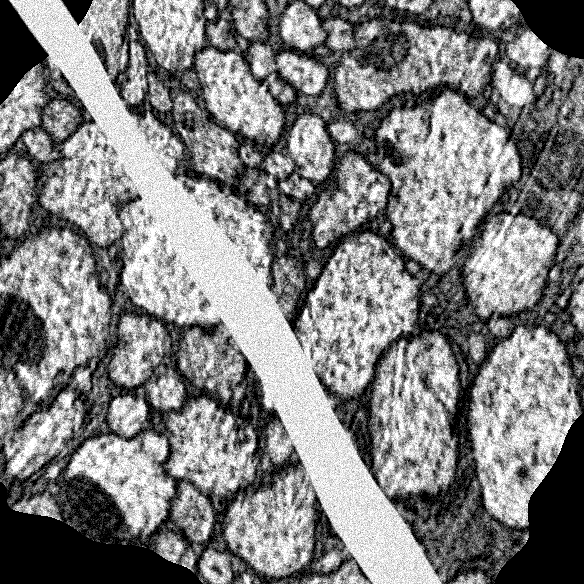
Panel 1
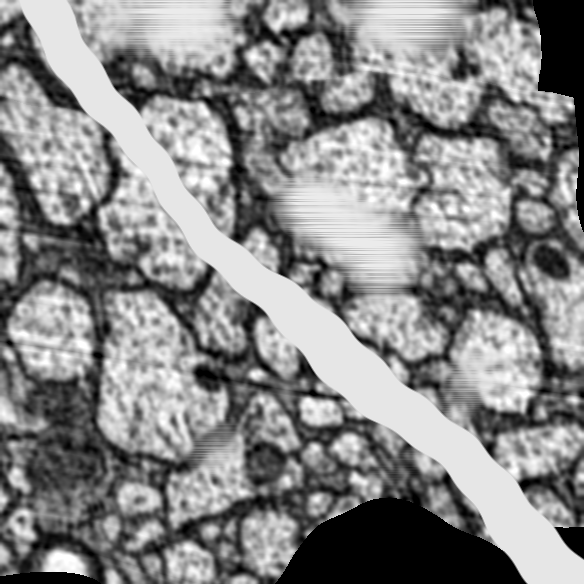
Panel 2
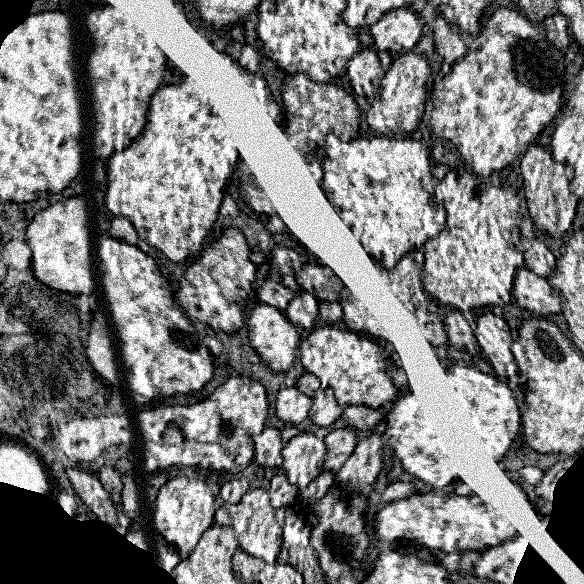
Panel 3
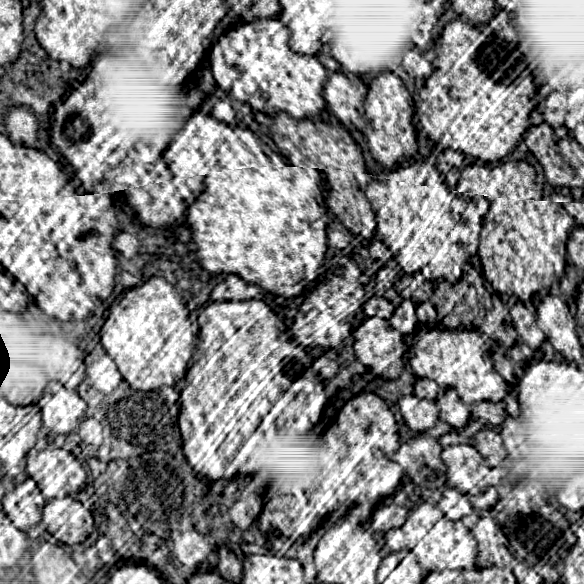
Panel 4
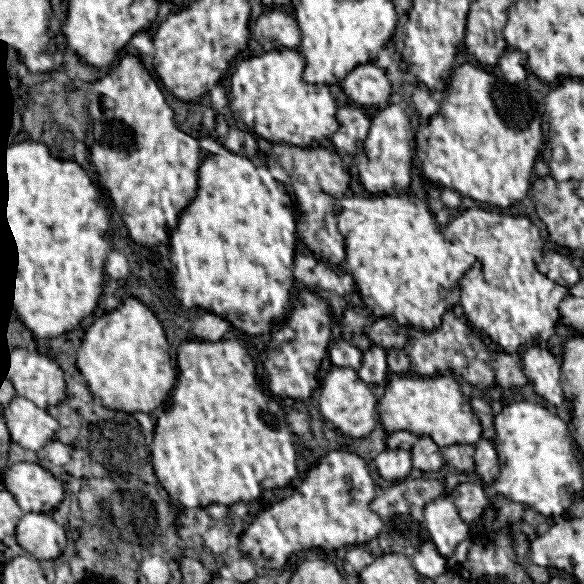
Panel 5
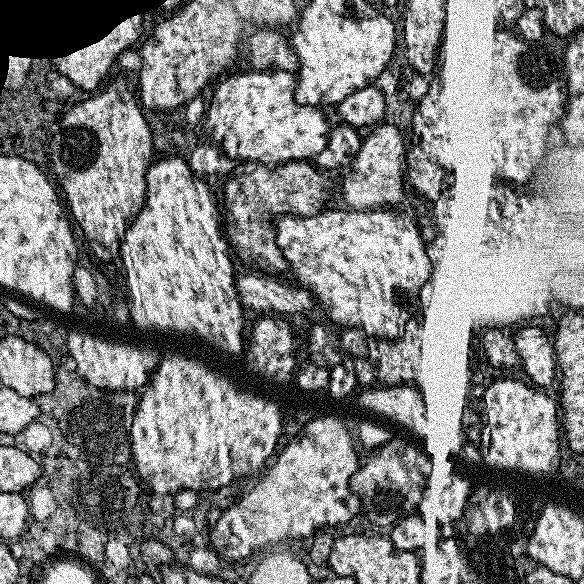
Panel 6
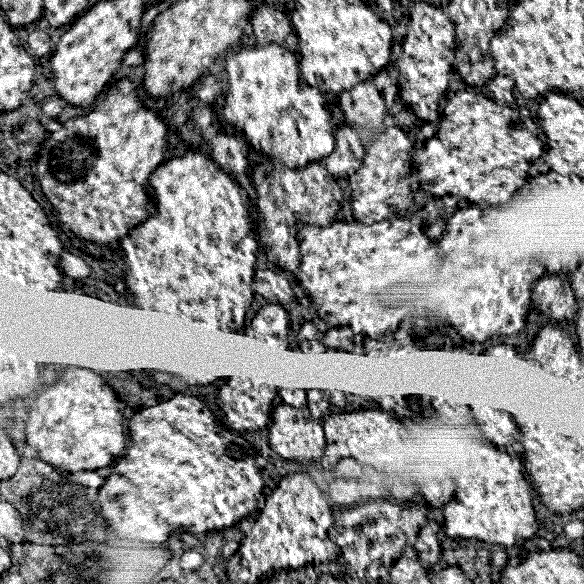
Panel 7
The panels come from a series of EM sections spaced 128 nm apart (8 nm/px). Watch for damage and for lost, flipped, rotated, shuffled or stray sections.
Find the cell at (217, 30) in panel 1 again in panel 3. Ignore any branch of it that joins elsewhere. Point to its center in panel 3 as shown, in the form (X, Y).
(360, 418)

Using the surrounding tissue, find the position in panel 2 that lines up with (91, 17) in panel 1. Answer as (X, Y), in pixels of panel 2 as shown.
(579, 296)

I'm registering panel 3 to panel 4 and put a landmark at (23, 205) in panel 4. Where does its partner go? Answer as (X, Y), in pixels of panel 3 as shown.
(33, 85)

